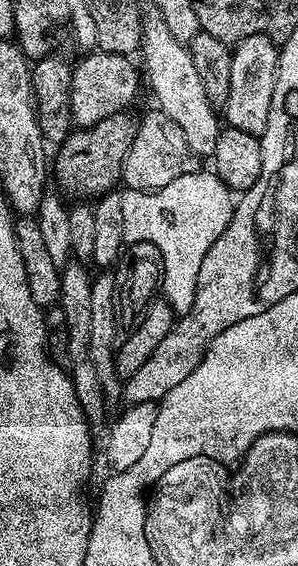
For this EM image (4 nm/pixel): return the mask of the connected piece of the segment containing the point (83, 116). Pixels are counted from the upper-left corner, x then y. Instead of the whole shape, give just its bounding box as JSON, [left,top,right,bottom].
[70,50,140,128]

